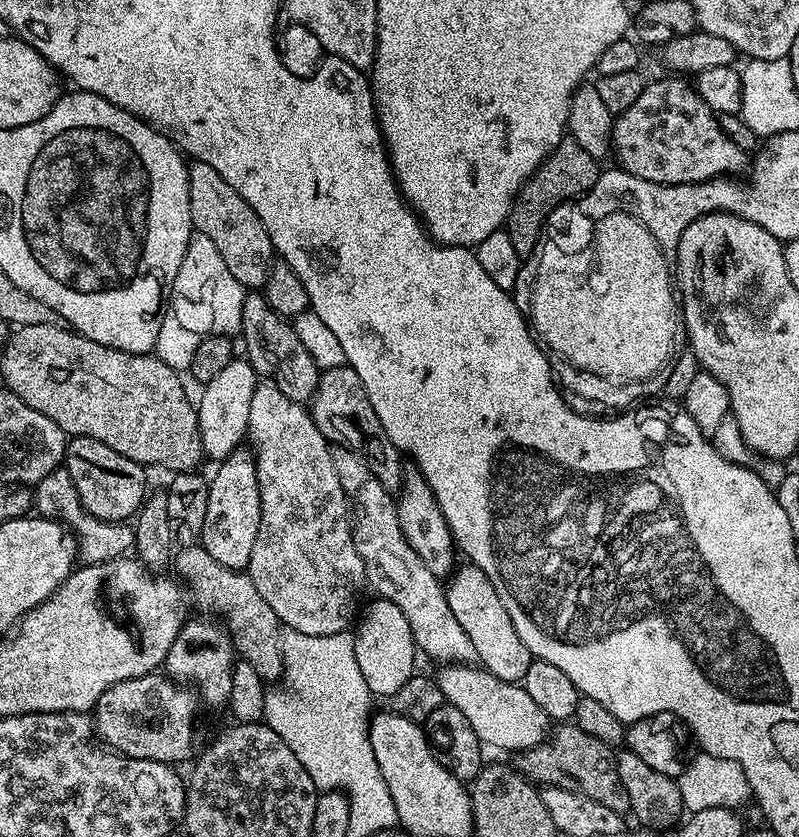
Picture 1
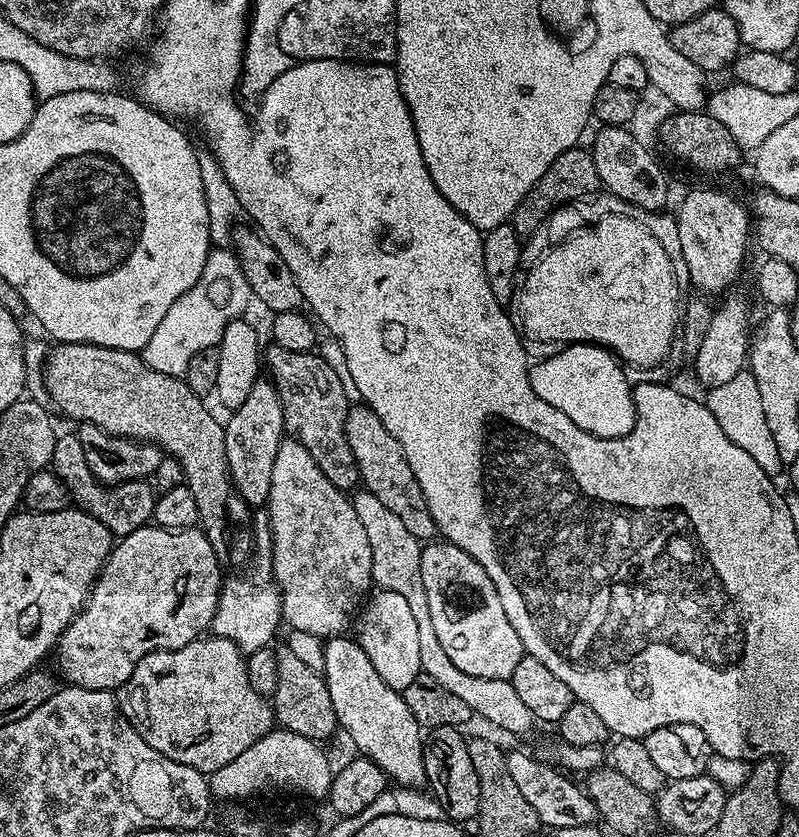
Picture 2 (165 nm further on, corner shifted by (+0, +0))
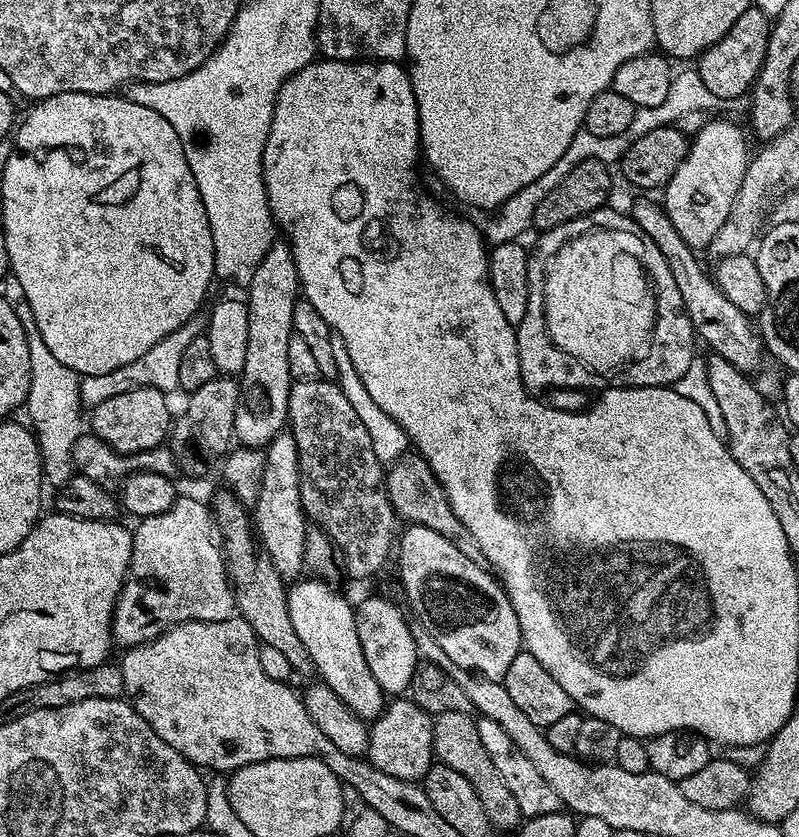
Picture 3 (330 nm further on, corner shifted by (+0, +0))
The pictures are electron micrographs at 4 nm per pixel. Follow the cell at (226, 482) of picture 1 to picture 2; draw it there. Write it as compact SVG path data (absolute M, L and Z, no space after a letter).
M259 378L250 389L246 402L231 413L224 424L226 434L226 462L228 476L236 495L241 496L249 506L267 505L270 486L274 478L274 458L278 455L280 441L285 439L284 415L278 390L271 379Z

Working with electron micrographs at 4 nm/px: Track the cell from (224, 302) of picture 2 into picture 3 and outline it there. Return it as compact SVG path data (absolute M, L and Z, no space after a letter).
M196 320L188 321L179 328L178 331L172 331L164 339L160 339L149 351L140 359L133 363L127 363L126 366L120 366L117 370L112 370L109 374L88 375L81 379L80 399L81 403L88 408L104 402L108 398L114 398L117 394L124 394L128 390L138 388L158 389L163 393L169 393L170 390L176 390L178 384L179 363L182 362L182 353L190 346L190 342L198 335L201 335L202 326Z

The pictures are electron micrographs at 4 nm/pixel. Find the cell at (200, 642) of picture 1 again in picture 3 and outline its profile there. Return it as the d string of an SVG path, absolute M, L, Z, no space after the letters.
M285 430L275 436L264 452L264 470L262 486L254 505L254 528L258 533L259 543L269 552L270 563L286 582L301 579L305 571L304 551L310 531L310 520L304 514L302 494L300 493L300 463L298 446L291 431Z

